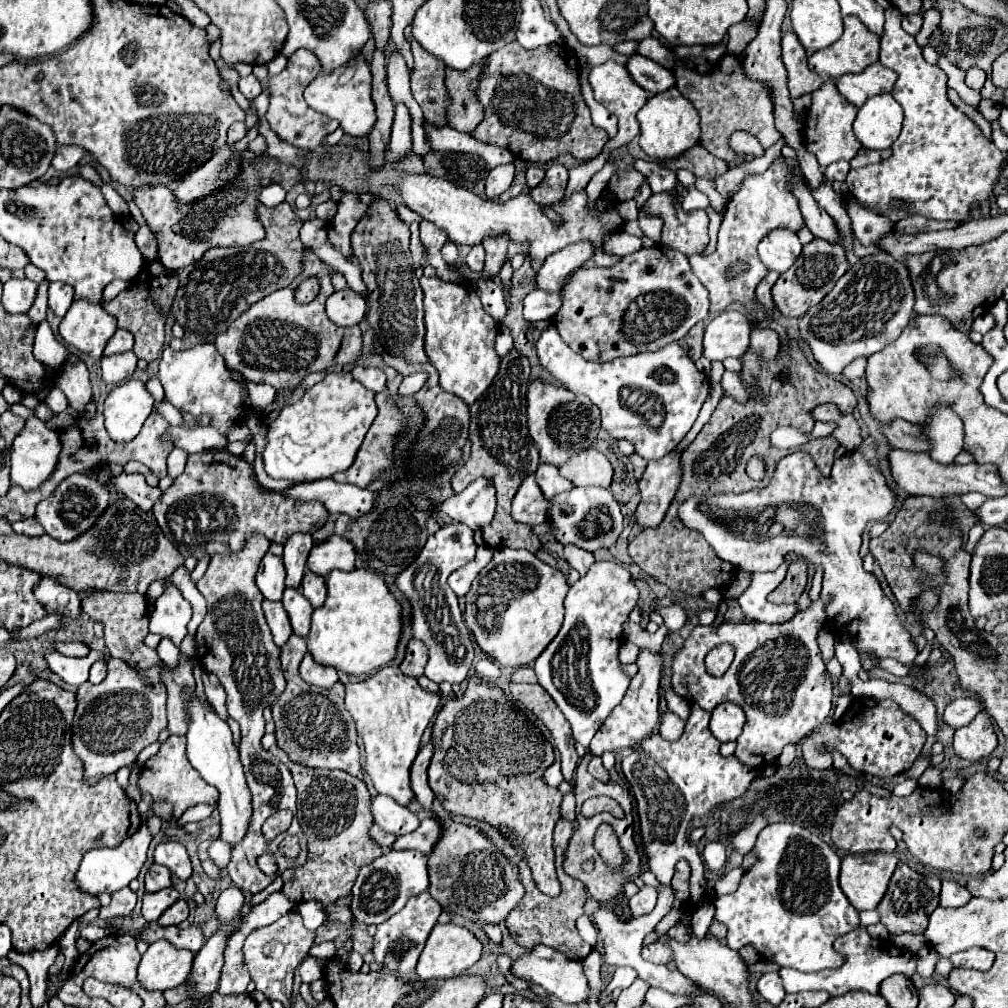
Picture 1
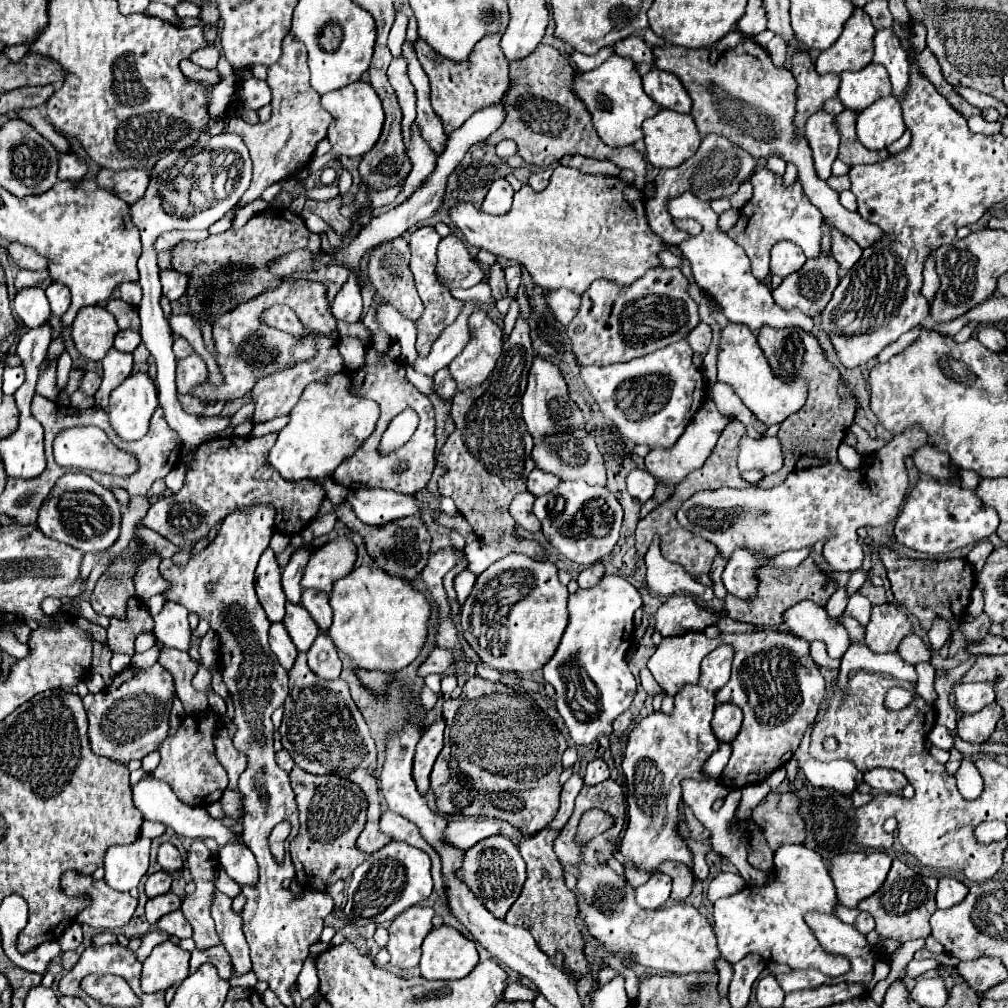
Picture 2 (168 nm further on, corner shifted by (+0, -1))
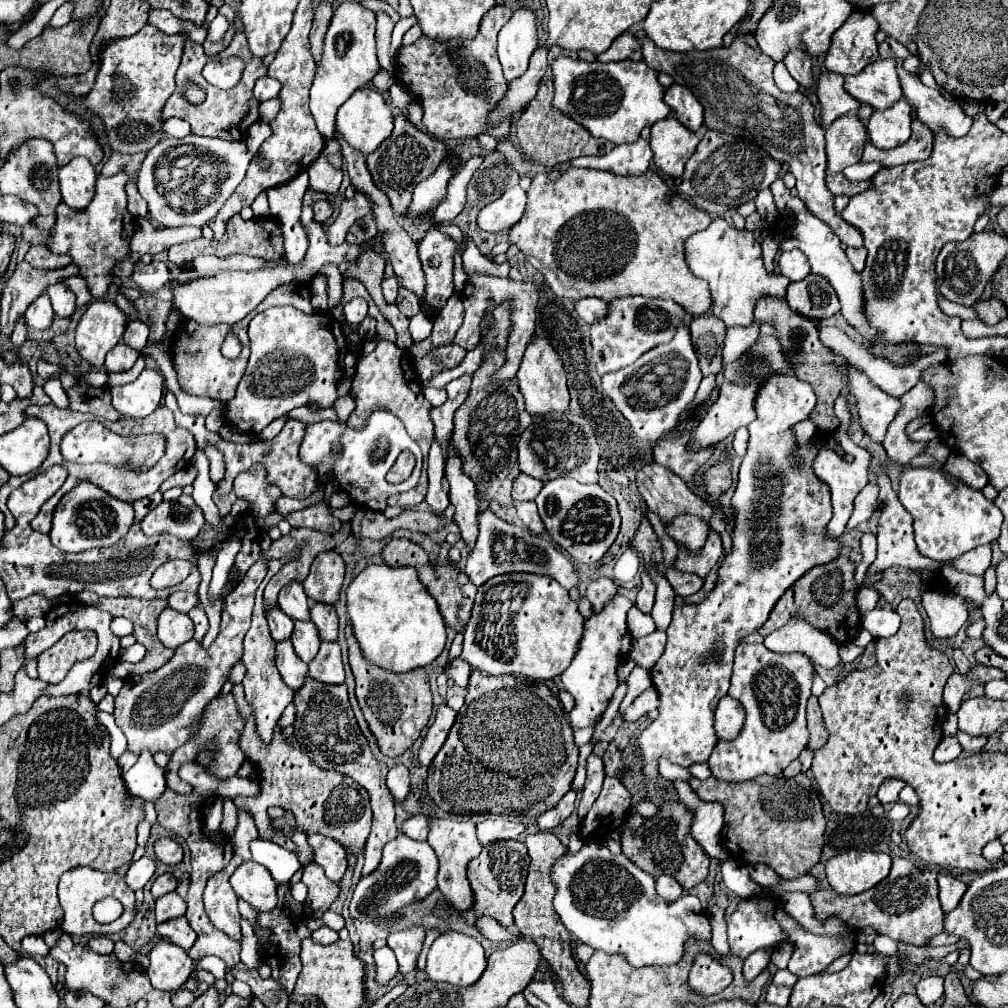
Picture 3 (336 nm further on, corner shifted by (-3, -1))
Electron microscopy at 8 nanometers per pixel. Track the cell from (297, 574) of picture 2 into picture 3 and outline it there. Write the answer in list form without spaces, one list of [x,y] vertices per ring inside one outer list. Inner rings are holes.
[[[297,580],[281,588],[279,606],[291,620],[309,620],[309,600],[303,592],[303,584]]]

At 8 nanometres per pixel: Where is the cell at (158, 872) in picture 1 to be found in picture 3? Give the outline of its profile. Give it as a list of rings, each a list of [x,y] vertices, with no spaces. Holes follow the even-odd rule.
[[[165,872],[165,874],[161,874],[161,876],[155,878],[155,882],[153,882],[153,886],[151,886],[151,894],[153,894],[153,898],[157,900],[157,898],[161,898],[163,894],[173,892],[175,888],[177,888],[177,878],[175,878],[173,874]]]

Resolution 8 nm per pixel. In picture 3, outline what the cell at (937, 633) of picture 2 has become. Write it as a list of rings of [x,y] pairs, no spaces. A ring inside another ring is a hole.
[[[925,590],[923,608],[931,620],[935,638],[951,638],[967,622],[967,606],[961,596],[943,590]]]

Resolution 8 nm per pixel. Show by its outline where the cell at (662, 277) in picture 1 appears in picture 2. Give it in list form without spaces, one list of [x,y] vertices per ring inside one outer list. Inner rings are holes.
[[[652,268],[644,278],[630,286],[618,286],[610,280],[596,280],[584,294],[578,316],[568,326],[568,338],[572,340],[574,354],[582,366],[610,366],[618,362],[630,362],[632,358],[650,354],[658,348],[684,340],[692,328],[700,322],[698,304],[688,294],[688,280],[678,268]]]

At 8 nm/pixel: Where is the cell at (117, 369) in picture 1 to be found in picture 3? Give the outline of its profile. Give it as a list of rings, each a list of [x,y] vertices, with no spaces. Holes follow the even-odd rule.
[[[119,342],[109,354],[107,354],[107,360],[105,360],[105,368],[109,372],[125,372],[129,368],[133,368],[133,364],[137,362],[139,358],[139,352],[129,348],[127,344]]]

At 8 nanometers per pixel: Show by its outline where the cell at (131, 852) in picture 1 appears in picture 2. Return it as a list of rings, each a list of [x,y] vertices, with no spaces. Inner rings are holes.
[[[140,836],[134,844],[112,846],[104,856],[104,880],[118,890],[132,890],[138,886],[148,870],[150,840]]]

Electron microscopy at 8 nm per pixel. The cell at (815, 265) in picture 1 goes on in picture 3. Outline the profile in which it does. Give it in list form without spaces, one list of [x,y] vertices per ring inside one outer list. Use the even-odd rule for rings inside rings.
[[[809,274],[799,282],[791,282],[787,286],[787,304],[793,312],[803,314],[811,320],[831,318],[839,312],[839,300],[827,278],[819,274]]]

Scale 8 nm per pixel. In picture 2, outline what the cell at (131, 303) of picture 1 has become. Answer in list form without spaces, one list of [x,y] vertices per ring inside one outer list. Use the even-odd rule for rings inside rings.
[[[110,300],[106,308],[114,314],[120,328],[140,330],[140,318],[138,318],[138,308],[136,306],[126,304],[124,300]]]

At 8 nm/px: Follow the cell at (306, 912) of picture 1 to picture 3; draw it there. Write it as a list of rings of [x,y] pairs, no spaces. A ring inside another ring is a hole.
[[[397,836],[383,848],[383,858],[379,866],[367,874],[361,876],[361,880],[355,886],[349,910],[351,916],[361,922],[373,922],[385,916],[391,916],[393,912],[399,912],[401,908],[425,900],[435,888],[435,876],[437,876],[437,856],[433,848],[429,848],[427,842],[409,840],[407,836]]]

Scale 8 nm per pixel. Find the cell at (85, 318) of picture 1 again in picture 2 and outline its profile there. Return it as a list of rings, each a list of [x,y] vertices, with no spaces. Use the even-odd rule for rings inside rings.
[[[102,304],[82,308],[72,324],[72,340],[76,344],[76,350],[86,360],[94,362],[106,356],[114,344],[116,334],[118,324]]]

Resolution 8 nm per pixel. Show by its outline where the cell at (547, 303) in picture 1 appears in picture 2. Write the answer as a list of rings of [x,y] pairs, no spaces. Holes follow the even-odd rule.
[[[562,288],[562,290],[558,290],[558,292],[548,292],[546,302],[548,302],[548,306],[552,308],[552,312],[556,314],[558,322],[562,322],[562,324],[566,326],[566,324],[570,324],[570,320],[572,320],[572,318],[576,316],[576,312],[578,312],[580,294]]]

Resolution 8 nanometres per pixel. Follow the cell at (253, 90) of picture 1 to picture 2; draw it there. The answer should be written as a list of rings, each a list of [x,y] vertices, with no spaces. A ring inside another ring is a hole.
[[[248,78],[246,82],[240,84],[240,100],[246,108],[260,110],[262,106],[270,104],[272,92],[264,80],[258,78]]]

